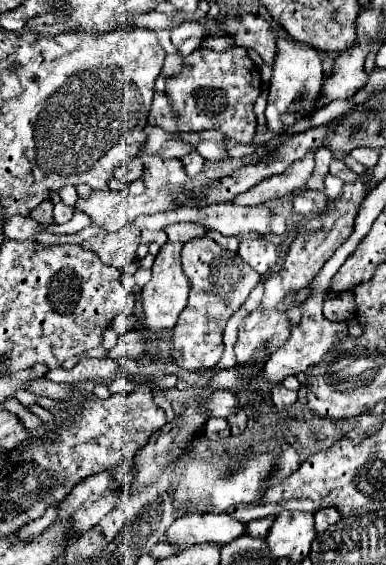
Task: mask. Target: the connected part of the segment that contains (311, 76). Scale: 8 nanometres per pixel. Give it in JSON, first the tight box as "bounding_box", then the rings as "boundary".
{"bounding_box":[267,38,323,132],"boundary":[[[279,38],[277,42],[277,54],[275,54],[275,64],[273,64],[273,76],[269,80],[269,102],[267,102],[267,126],[275,132],[281,132],[285,126],[293,124],[295,120],[301,120],[303,112],[289,114],[287,106],[297,98],[299,92],[307,94],[307,102],[313,102],[313,98],[319,94],[323,86],[323,70],[321,70],[321,56],[319,50],[305,42],[297,40],[287,40]]]}

